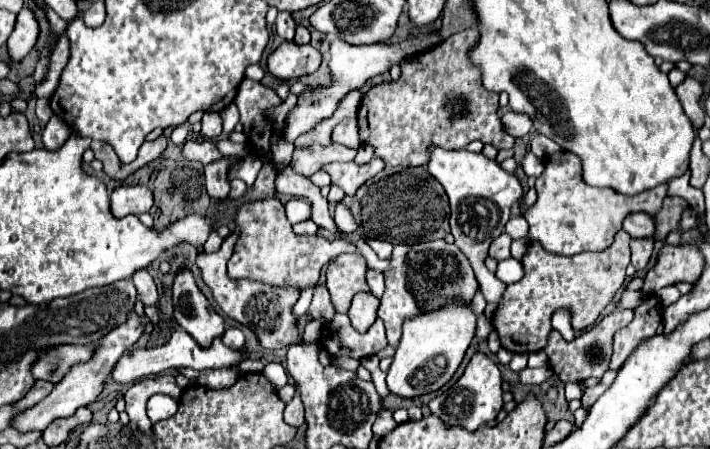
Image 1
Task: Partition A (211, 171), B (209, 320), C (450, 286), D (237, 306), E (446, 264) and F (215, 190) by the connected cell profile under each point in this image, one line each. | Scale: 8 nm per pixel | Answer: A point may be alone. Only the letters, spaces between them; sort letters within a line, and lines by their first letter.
A F
B
C E
D

